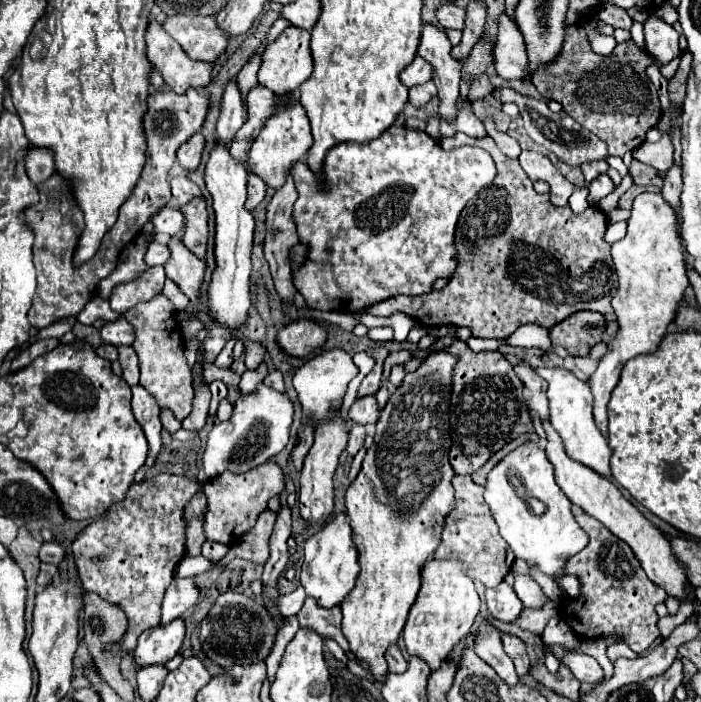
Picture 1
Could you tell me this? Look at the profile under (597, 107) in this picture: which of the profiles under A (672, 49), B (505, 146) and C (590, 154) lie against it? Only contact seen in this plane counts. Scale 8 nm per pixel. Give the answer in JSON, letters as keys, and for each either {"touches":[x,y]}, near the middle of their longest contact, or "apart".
{"A":{"touches":[650,55]},"B":"apart","C":{"touches":[588,129]}}

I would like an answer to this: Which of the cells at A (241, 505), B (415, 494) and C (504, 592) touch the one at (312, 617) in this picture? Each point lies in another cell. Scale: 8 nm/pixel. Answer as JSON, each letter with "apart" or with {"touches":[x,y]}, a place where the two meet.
{"A":"apart","B":{"touches":[341,630]},"C":"apart"}

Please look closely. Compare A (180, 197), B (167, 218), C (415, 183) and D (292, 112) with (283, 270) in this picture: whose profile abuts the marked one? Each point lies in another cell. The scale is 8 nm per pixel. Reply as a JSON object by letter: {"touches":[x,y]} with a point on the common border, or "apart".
{"A":"apart","B":"apart","C":{"touches":[293,207]},"D":{"touches":[283,181]}}

